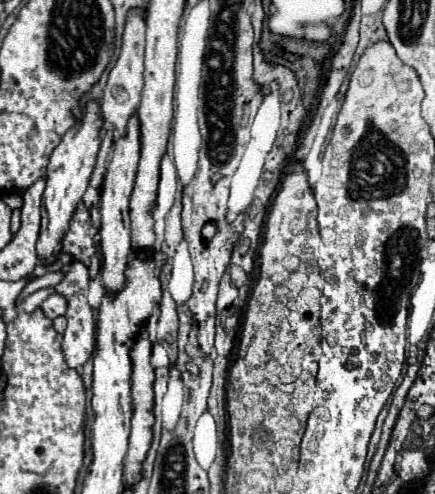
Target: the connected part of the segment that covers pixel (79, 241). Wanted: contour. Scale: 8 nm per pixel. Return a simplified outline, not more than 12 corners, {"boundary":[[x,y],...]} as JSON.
{"boundary":[[77,207],[63,237],[63,253],[89,259],[99,251],[89,209]]}

